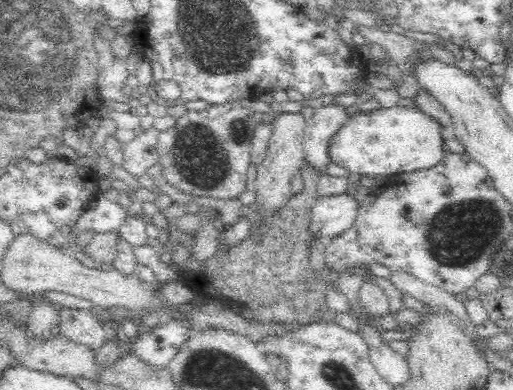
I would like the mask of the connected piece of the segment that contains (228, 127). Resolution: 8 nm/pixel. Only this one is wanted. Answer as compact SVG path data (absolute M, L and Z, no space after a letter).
M239 103L213 106L205 111L187 111L179 117L173 127L160 132L157 142L158 164L163 168L163 181L177 189L183 195L193 199L217 199L217 201L231 201L243 198L250 189L247 184L248 168L252 162L252 139L256 123L251 113L242 108Z

